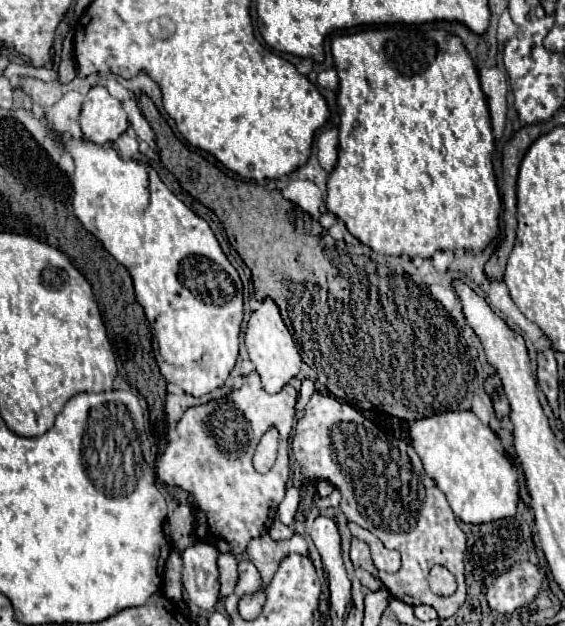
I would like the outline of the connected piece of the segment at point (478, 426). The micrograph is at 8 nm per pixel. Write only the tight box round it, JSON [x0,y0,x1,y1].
[411,410,519,524]

